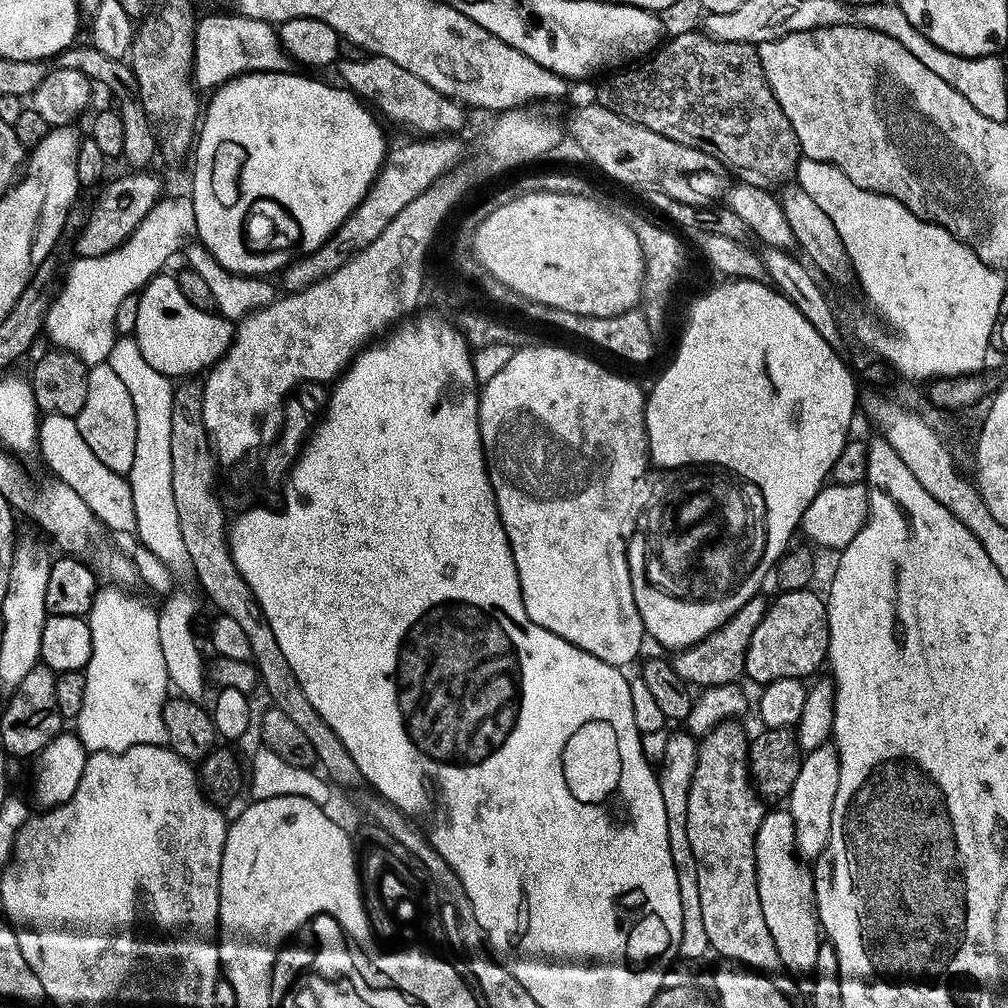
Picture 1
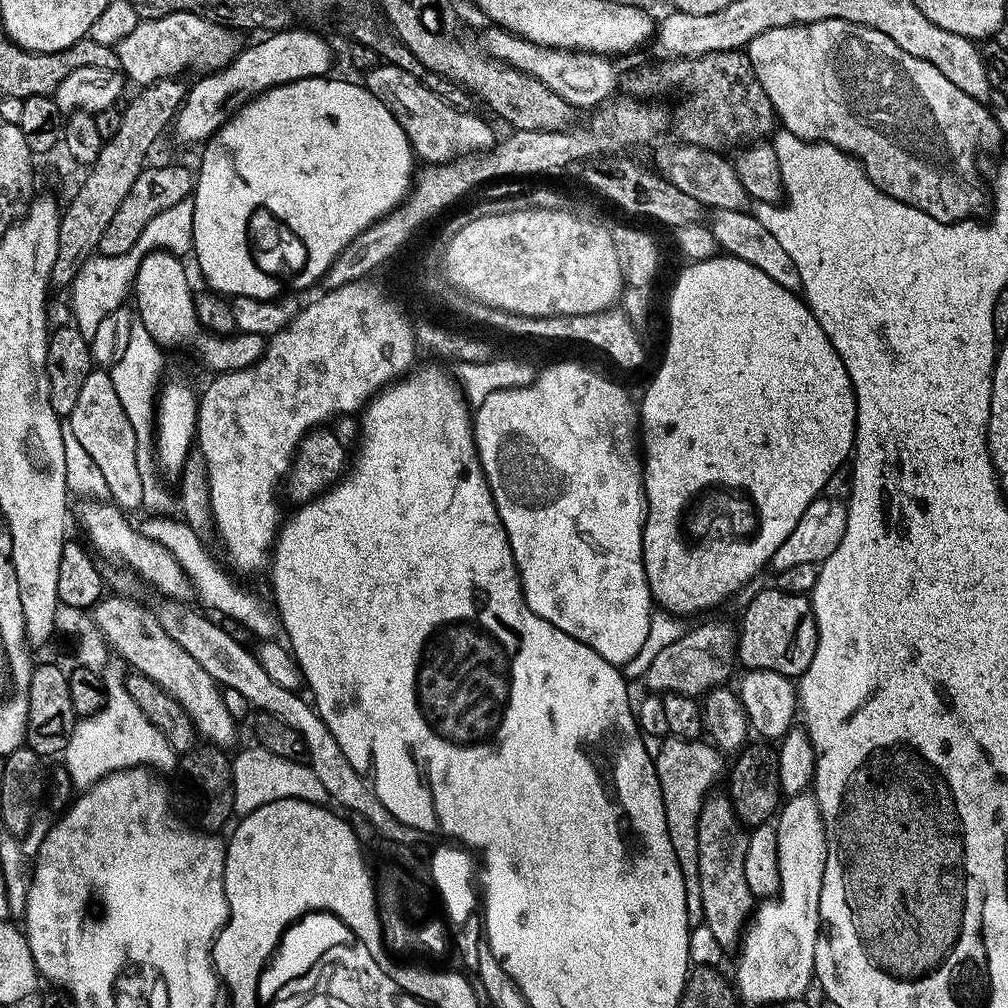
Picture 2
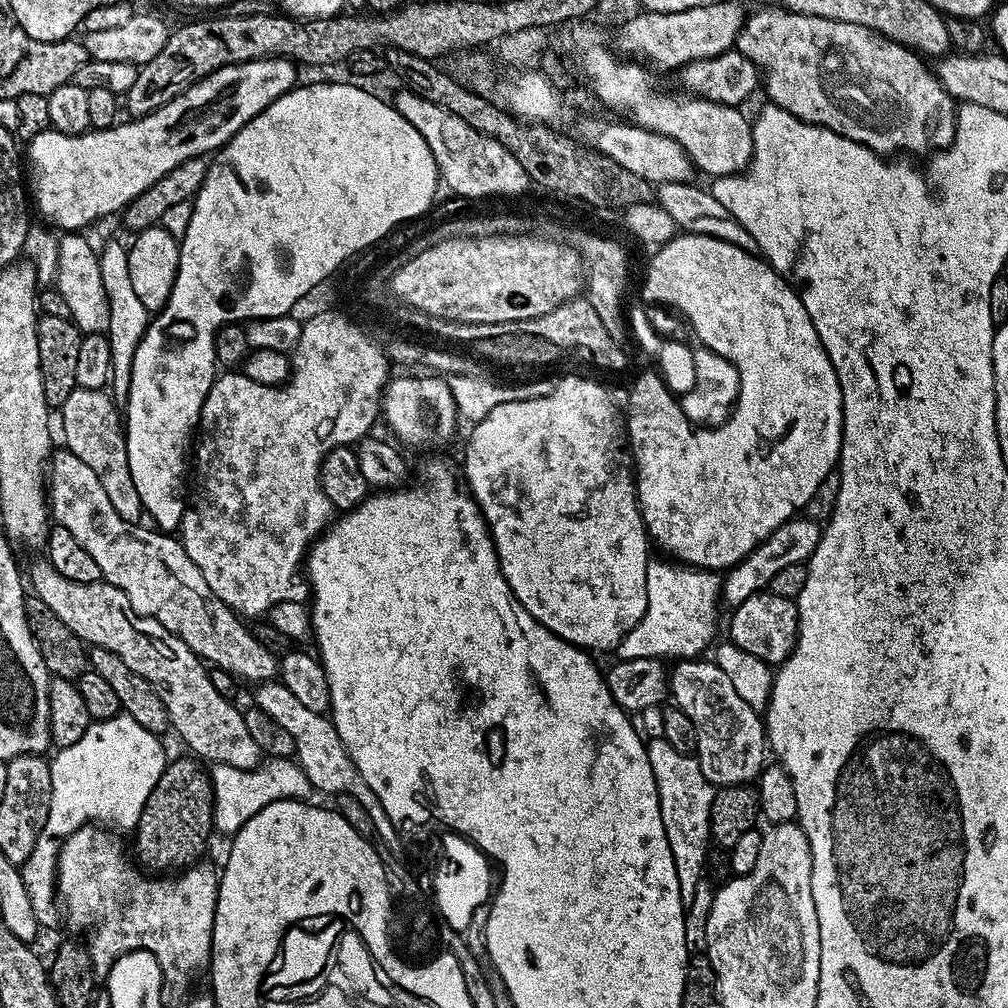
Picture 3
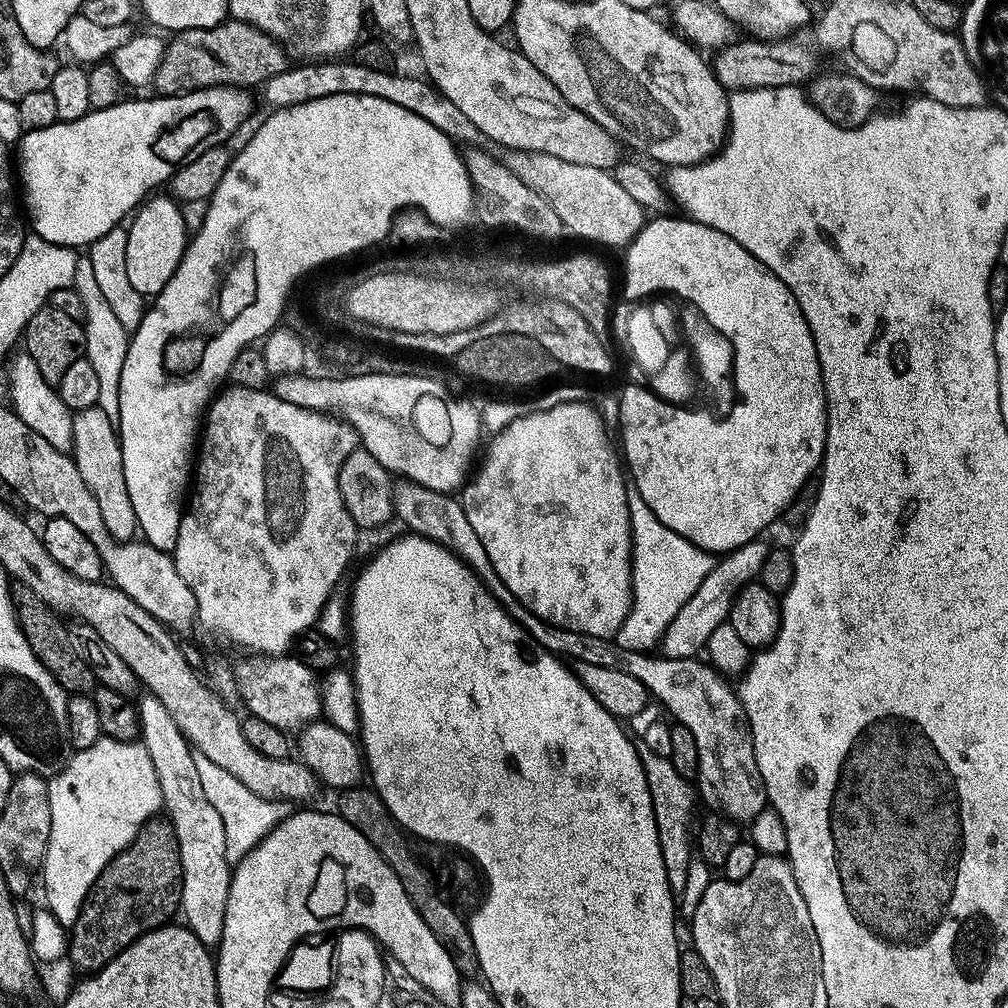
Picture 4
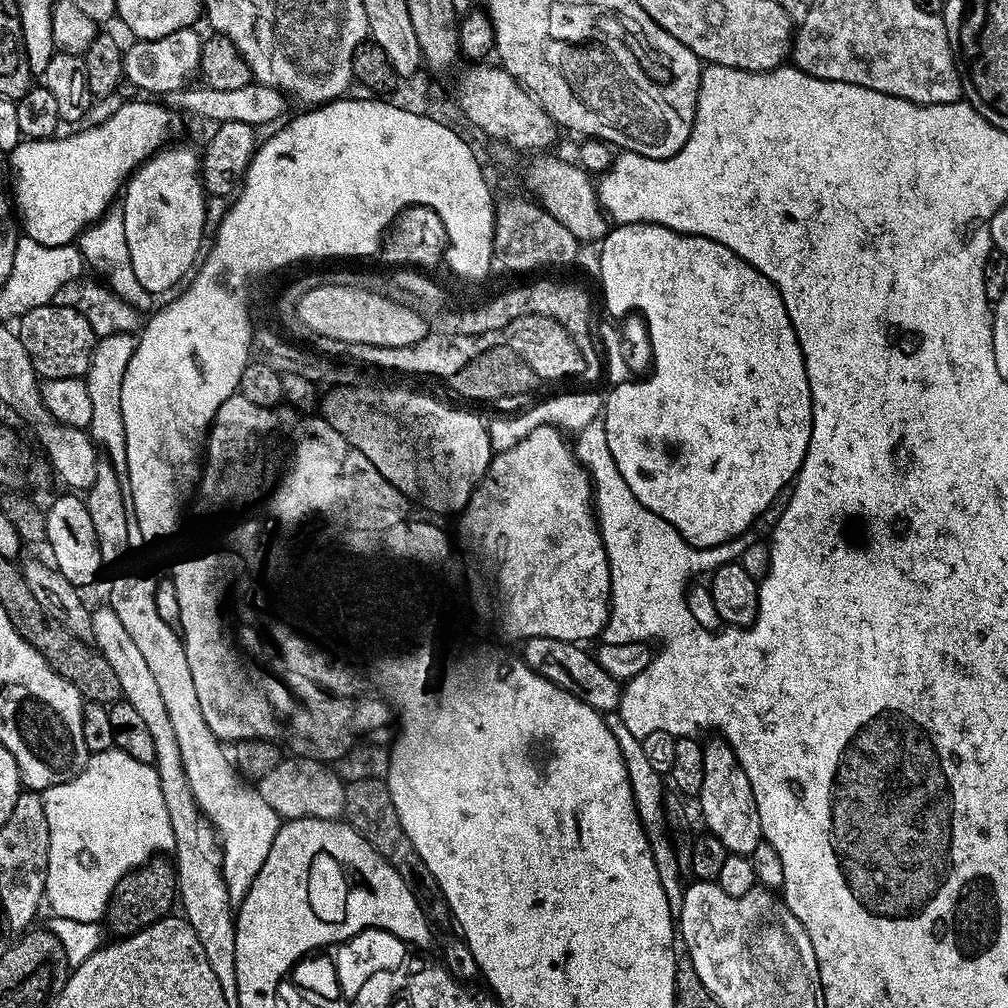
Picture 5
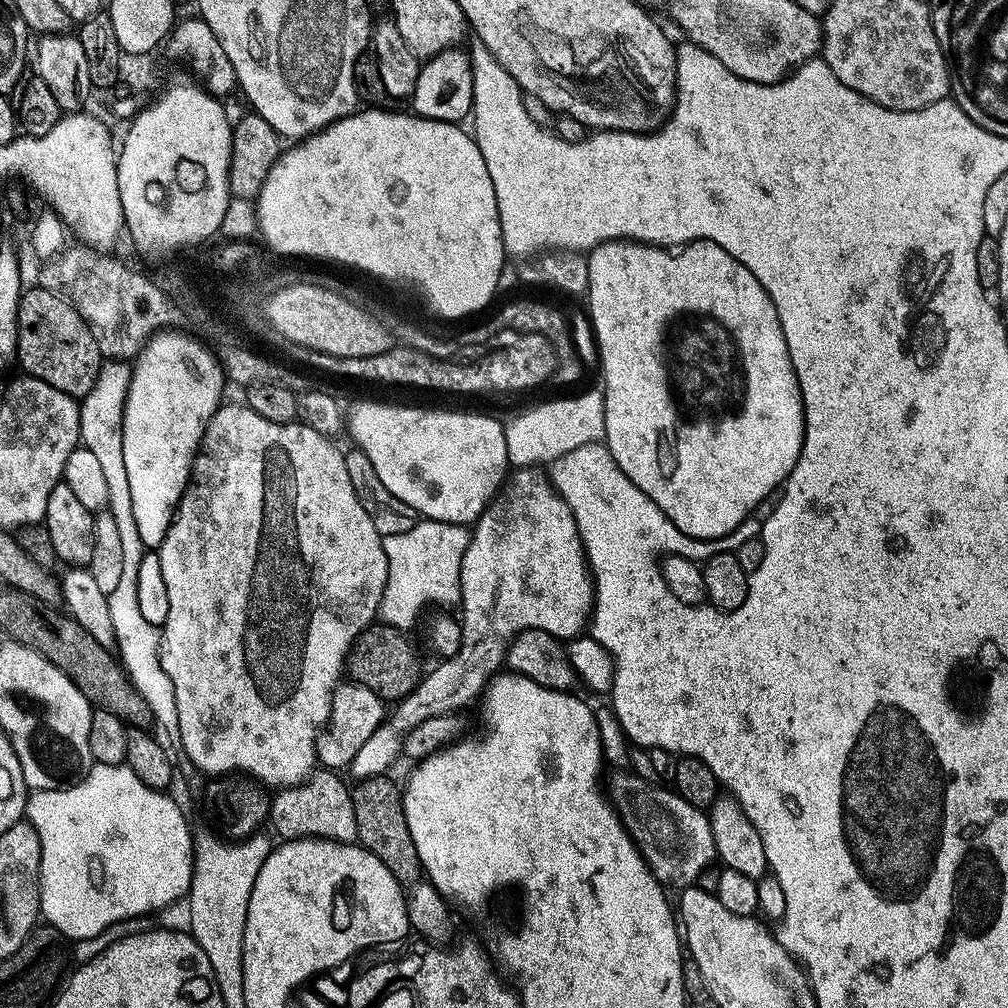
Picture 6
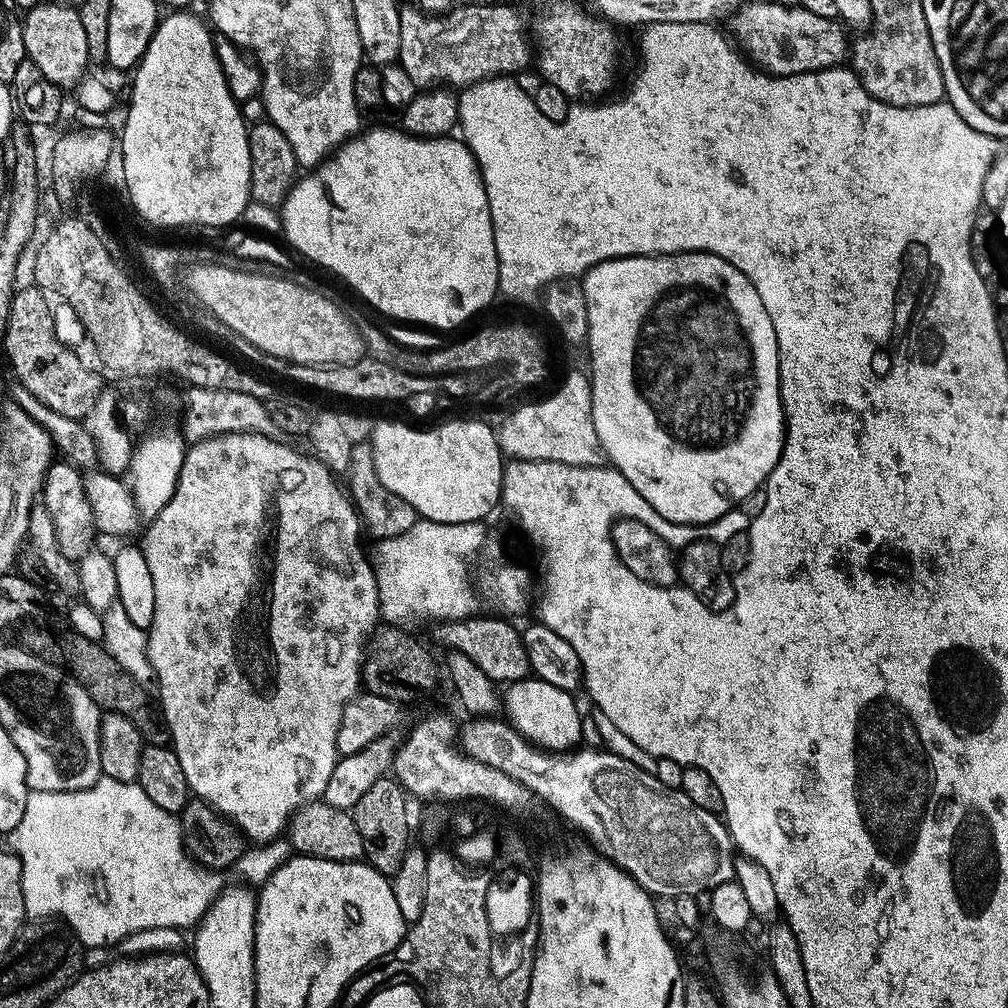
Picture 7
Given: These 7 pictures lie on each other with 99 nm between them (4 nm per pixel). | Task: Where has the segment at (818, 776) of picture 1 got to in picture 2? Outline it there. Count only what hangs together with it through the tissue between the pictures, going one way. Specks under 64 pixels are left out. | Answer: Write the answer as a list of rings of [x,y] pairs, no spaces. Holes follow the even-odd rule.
[[[801,794],[785,799],[778,815],[774,820],[776,829],[776,841],[778,842],[778,874],[780,875],[780,891],[775,898],[765,899],[763,902],[755,905],[754,911],[750,917],[750,923],[745,927],[742,933],[742,943],[739,945],[740,957],[736,960],[736,980],[734,979],[734,988],[738,993],[739,999],[748,1004],[776,1004],[779,1005],[785,1000],[799,1000],[805,995],[804,991],[808,987],[813,987],[814,977],[816,975],[816,943],[822,938],[822,921],[820,919],[820,895],[822,894],[822,878],[826,870],[826,854],[828,853],[828,835],[824,832],[824,823],[820,807],[816,801],[815,795]]]

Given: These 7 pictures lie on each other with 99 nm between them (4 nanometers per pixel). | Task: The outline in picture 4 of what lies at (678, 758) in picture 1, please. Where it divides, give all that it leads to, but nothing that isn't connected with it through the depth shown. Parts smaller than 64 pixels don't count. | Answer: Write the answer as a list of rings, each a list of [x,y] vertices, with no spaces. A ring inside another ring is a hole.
[[[641,743],[638,751],[646,782],[650,786],[650,798],[654,806],[654,822],[658,826],[658,842],[662,846],[662,862],[666,862],[666,878],[670,878],[670,890],[679,898],[685,893],[686,874],[689,873],[690,858],[694,851],[694,822],[692,815],[698,805],[698,792],[693,781],[687,780],[674,768],[671,756],[654,754]]]

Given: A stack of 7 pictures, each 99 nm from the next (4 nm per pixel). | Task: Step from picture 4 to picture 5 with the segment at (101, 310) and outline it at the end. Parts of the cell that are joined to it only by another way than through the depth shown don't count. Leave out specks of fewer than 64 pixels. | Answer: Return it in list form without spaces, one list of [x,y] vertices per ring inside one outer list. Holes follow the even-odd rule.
[[[116,332],[113,335],[101,337],[92,351],[90,366],[84,379],[92,403],[92,420],[88,427],[93,441],[104,451],[106,450],[109,463],[122,478],[127,477],[128,463],[126,462],[125,423],[122,422],[122,381],[125,378],[126,366],[130,366],[130,358],[134,358],[137,337],[130,332]]]

